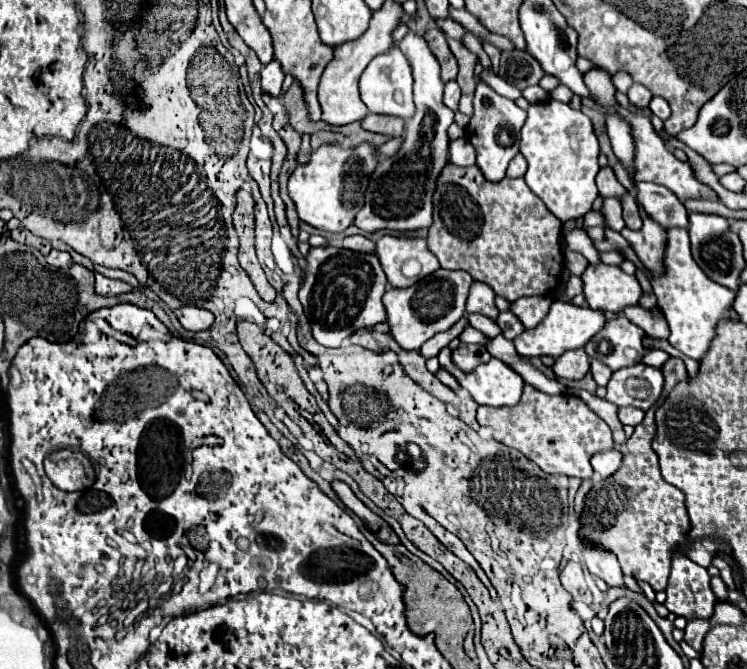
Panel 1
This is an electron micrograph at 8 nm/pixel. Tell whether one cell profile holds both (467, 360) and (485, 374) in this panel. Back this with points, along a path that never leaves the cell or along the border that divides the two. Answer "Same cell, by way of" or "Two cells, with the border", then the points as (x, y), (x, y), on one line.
Two cells, with the border (452, 352), (452, 361), (466, 373), (472, 372), (481, 364), (486, 364), (492, 357)

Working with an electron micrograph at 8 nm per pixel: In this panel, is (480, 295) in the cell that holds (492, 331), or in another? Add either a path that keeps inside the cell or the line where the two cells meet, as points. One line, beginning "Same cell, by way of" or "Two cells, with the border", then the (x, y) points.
Two cells, with the border (466, 315), (479, 313), (491, 317), (492, 319), (496, 319)

